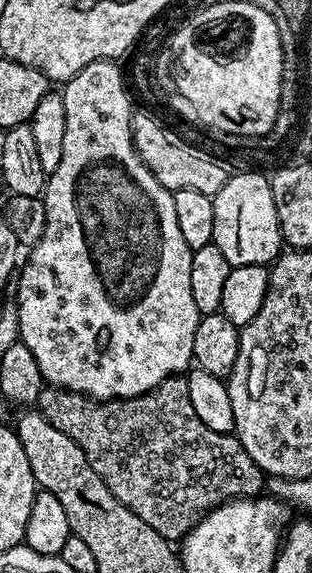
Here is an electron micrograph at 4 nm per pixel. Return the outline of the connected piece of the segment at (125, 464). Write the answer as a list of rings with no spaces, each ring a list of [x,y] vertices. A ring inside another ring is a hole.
[[[186,376],[164,380],[156,388],[135,398],[105,400],[47,385],[38,393],[36,409],[48,424],[60,428],[60,432],[64,432],[80,452],[84,452],[88,464],[92,464],[92,472],[108,484],[112,496],[116,496],[120,504],[136,512],[144,524],[152,524],[152,528],[168,540],[181,539],[206,511],[215,506],[223,506],[233,498],[253,498],[263,493],[263,472],[252,456],[248,456],[240,440],[234,434],[212,432],[212,428],[196,416],[196,408],[192,408],[192,399],[188,396]]]

